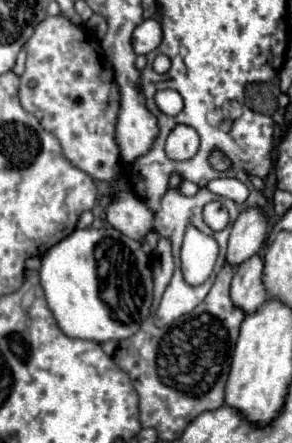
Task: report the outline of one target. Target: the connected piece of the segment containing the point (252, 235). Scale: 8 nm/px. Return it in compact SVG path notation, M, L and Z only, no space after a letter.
M248 208L238 216L232 226L226 262L232 268L238 268L244 260L258 254L266 238L266 216L260 208Z

